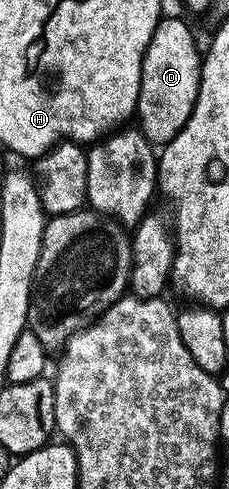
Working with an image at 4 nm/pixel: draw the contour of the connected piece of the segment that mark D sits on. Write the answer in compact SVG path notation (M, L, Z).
M161 18L154 29L154 37L150 37L150 45L146 45L146 53L142 61L142 77L140 78L140 92L136 102L135 118L140 119L138 130L148 138L153 145L169 143L190 121L192 110L198 97L200 88L200 64L202 62L201 48L196 48L196 39L192 31L180 19Z

